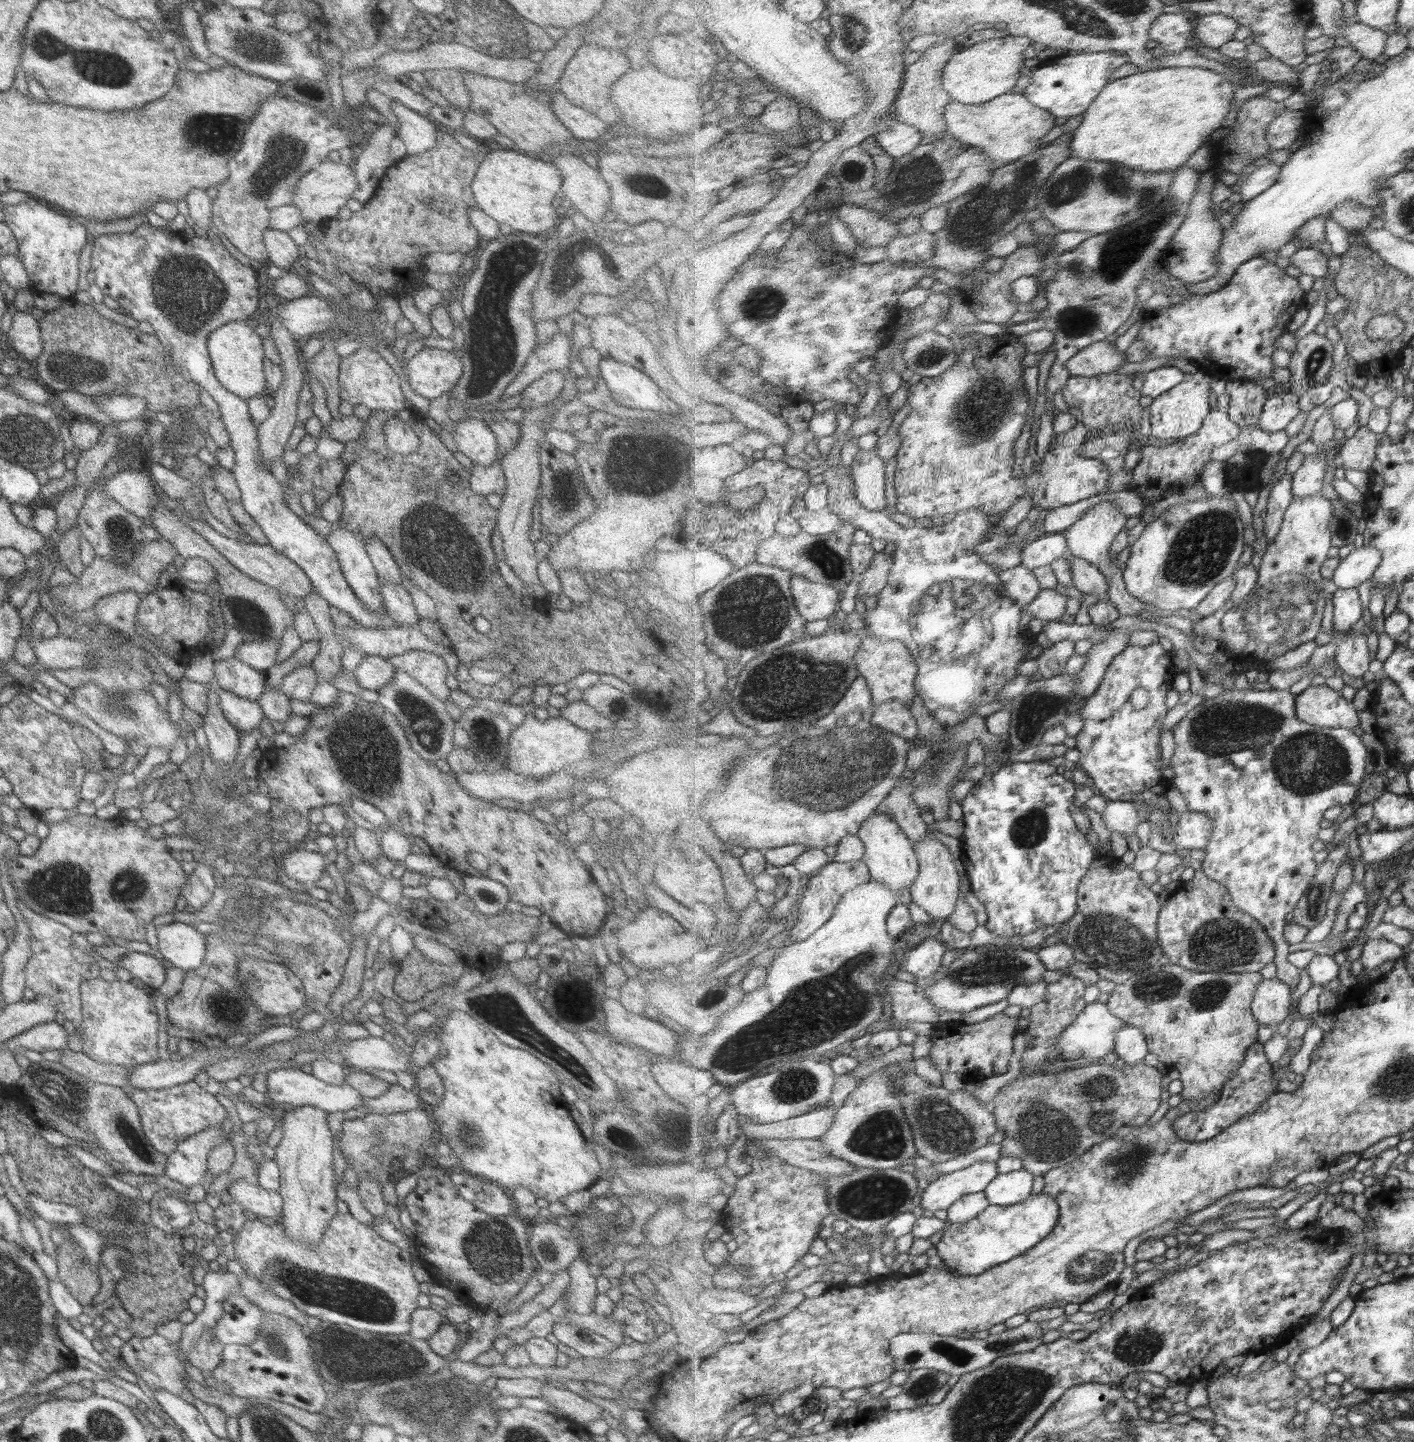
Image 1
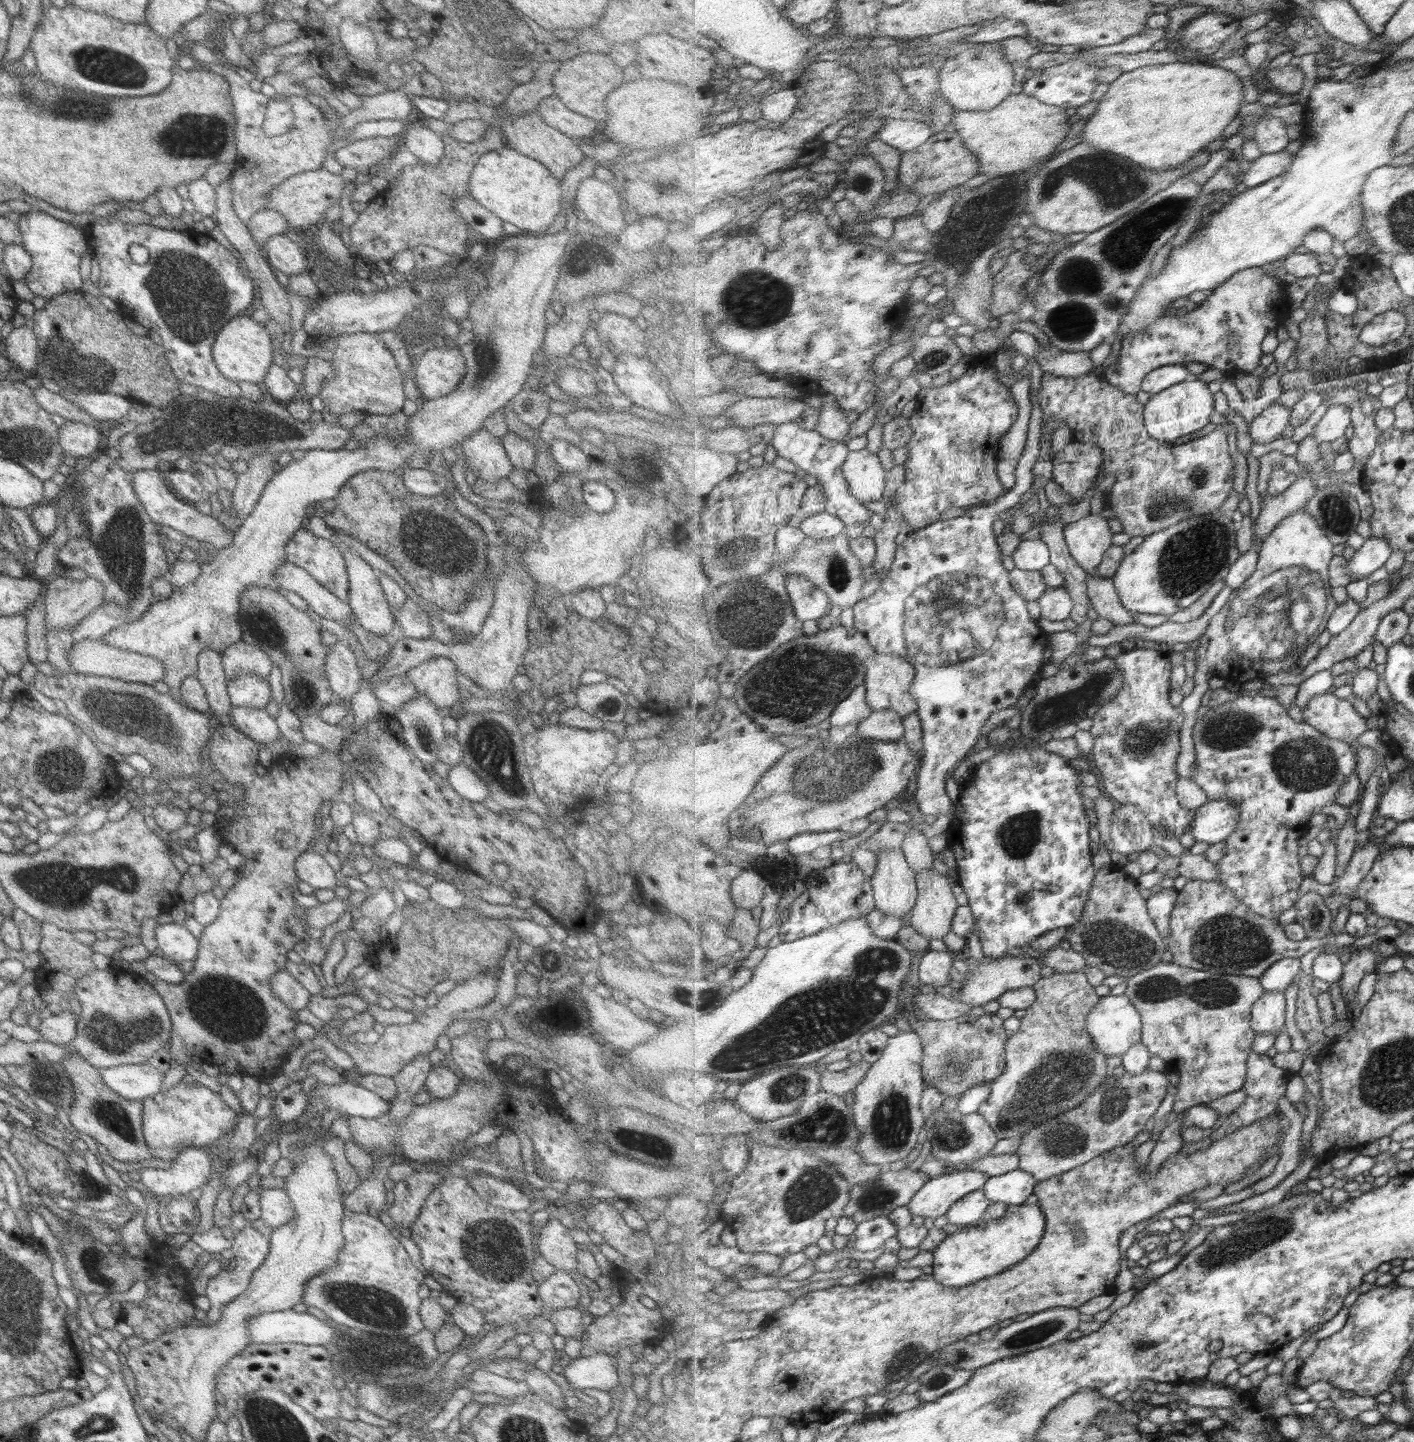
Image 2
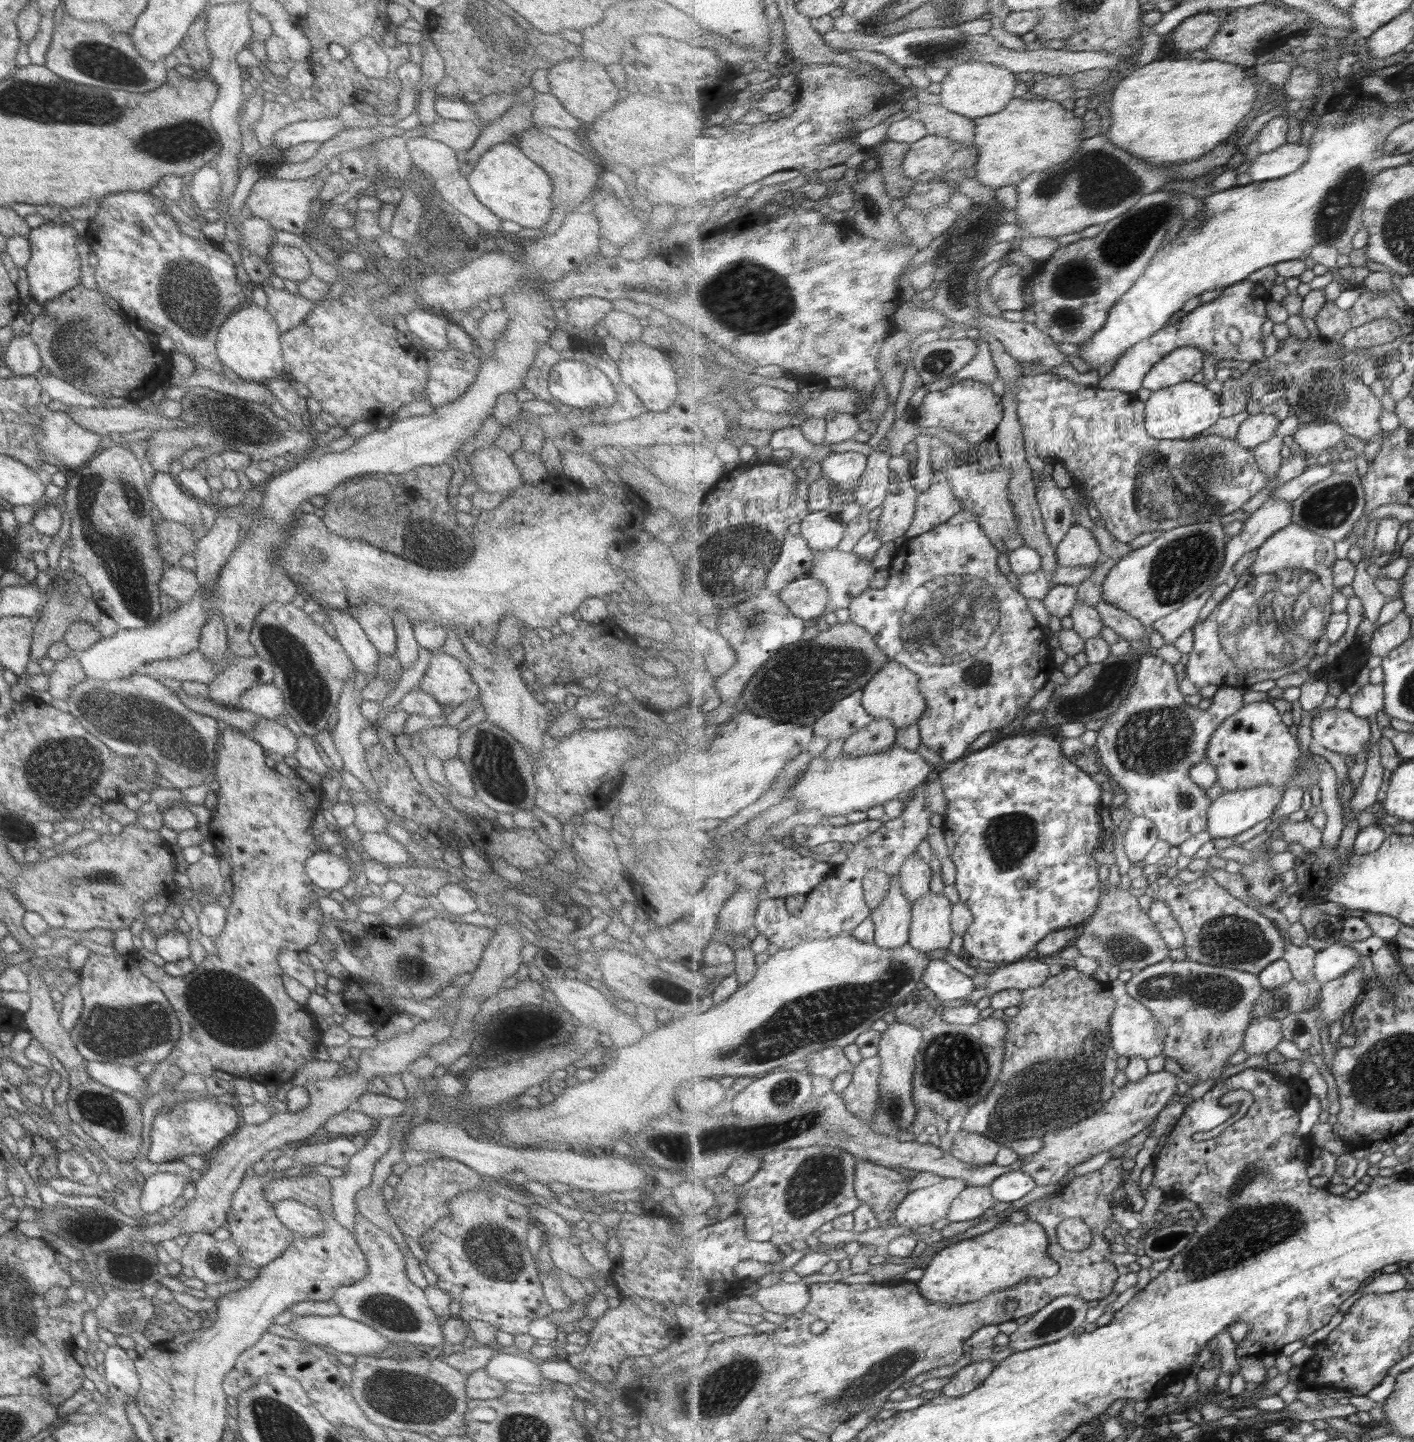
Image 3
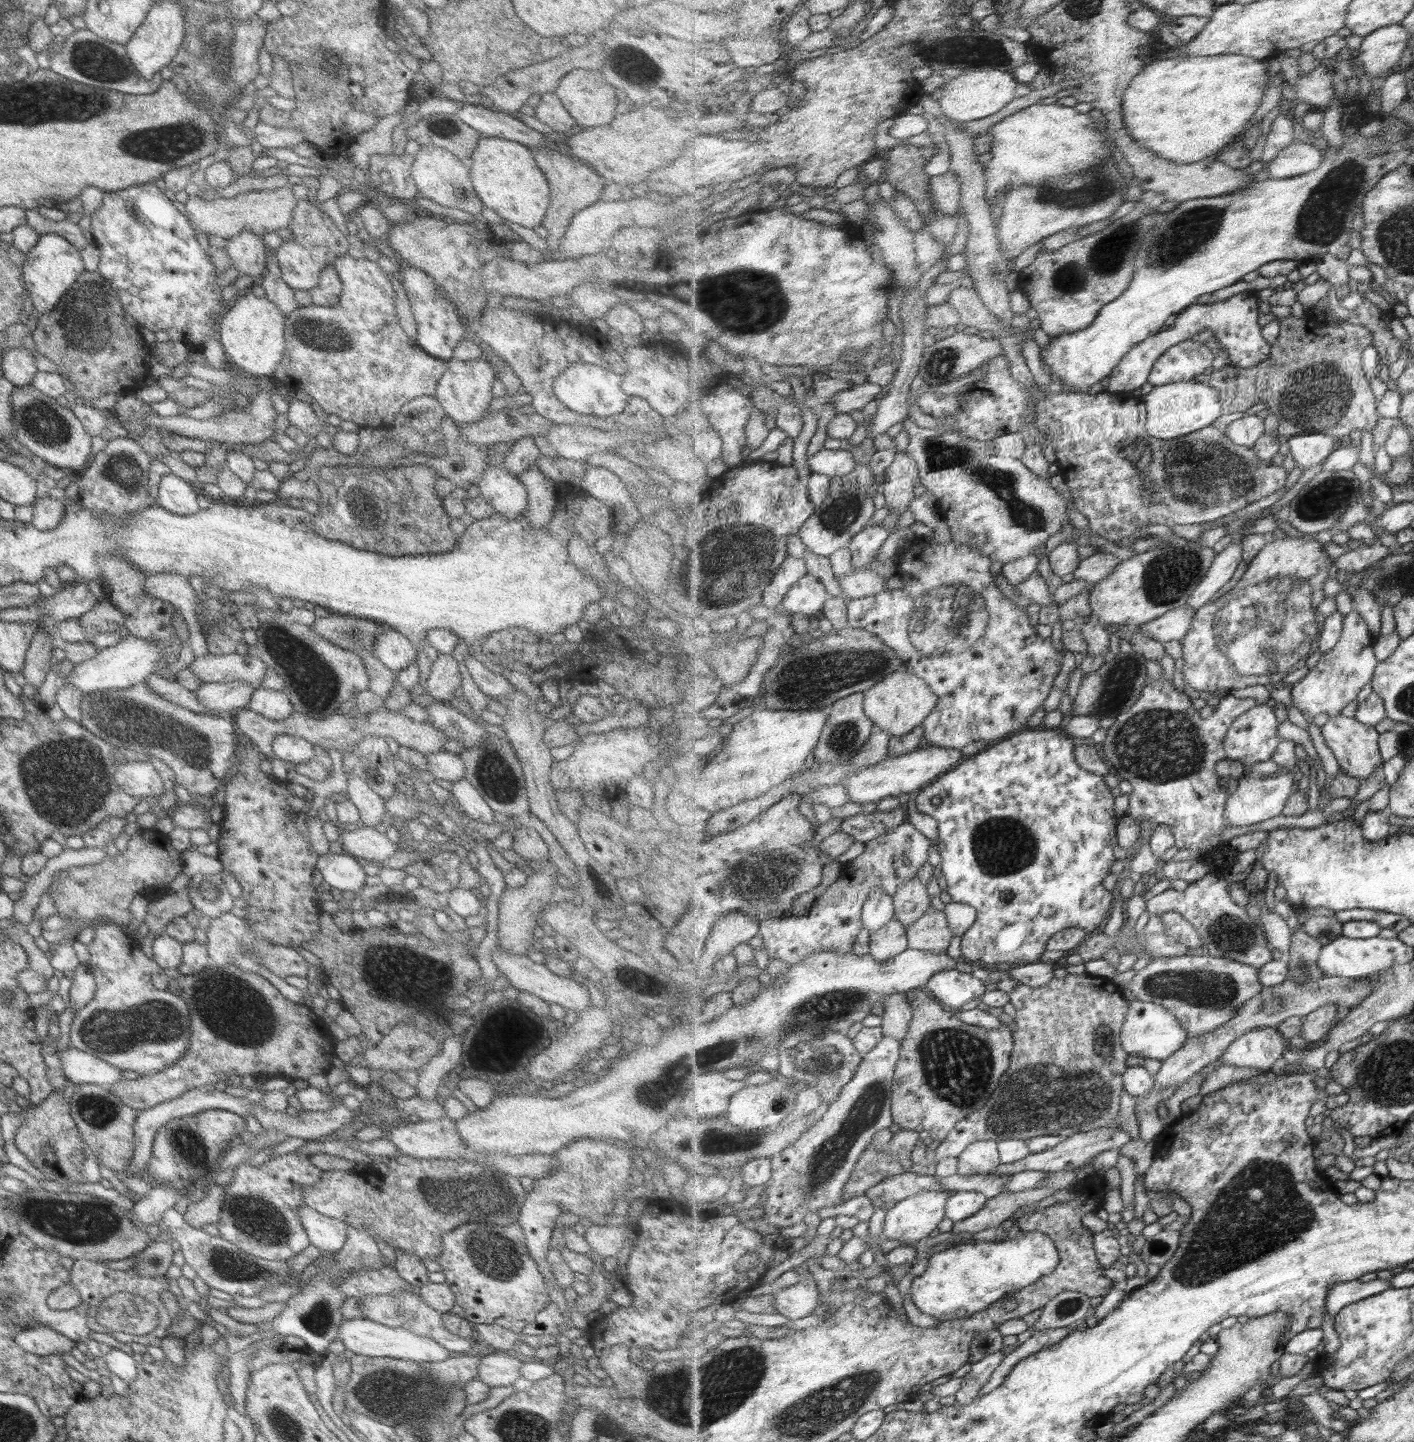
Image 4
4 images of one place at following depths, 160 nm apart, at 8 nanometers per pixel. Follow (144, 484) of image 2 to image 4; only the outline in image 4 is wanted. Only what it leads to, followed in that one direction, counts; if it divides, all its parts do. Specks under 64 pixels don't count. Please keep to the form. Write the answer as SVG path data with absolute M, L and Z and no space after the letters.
M167 473L160 478L155 501L167 512L188 515L198 511L195 501L197 495L198 490L191 484Z

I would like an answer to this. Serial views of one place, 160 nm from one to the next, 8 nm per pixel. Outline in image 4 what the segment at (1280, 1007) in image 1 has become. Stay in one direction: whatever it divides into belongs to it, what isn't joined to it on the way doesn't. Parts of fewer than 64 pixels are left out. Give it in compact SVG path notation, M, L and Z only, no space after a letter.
M1263 1027L1246 1032L1230 1044L1220 1058L1221 1064L1237 1068L1257 1068L1270 1071L1287 1048L1286 1036L1277 1028Z

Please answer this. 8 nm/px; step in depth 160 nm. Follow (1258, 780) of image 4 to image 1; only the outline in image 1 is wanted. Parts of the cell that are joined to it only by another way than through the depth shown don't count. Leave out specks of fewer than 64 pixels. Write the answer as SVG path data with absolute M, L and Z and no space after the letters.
M1186 811L1179 814L1179 821L1168 844L1175 843L1176 850L1188 852L1192 848L1205 850L1212 841L1213 820L1203 812Z

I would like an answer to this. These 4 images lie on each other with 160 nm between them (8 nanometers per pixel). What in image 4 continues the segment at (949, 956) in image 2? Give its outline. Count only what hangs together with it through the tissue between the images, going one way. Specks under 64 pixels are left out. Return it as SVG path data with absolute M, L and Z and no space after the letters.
M947 970L938 972L925 987L936 999L951 1006L961 1008L967 1002L980 999L987 991L987 981L979 980L975 974Z

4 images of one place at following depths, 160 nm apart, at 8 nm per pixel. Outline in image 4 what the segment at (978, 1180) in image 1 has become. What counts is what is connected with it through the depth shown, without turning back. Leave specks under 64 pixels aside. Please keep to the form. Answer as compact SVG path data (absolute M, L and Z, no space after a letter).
M931 1191L923 1194L917 1194L899 1202L895 1208L891 1208L886 1213L886 1219L883 1225L883 1234L881 1238L886 1240L897 1240L903 1243L903 1246L924 1243L933 1230L939 1228L947 1214L947 1202L950 1201L953 1192Z

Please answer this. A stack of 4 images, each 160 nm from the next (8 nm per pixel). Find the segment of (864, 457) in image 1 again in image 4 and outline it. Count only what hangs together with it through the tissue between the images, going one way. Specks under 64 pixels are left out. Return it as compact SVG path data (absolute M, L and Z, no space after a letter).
M823 449L821 452L808 457L807 464L811 472L826 474L831 478L849 476L848 474L852 473L857 466L851 451L829 449Z

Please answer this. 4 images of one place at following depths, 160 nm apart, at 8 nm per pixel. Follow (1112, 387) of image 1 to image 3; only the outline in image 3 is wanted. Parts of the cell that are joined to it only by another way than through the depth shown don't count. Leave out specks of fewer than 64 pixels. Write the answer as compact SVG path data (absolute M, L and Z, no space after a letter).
M1050 372L1034 375L1030 380L1026 377L1021 377L1016 382L1014 390L1017 392L1017 416L1023 427L1026 452L1037 455L1041 459L1054 456L1053 458L1056 461L1062 461L1065 468L1075 478L1075 481L1077 481L1077 487L1079 487L1080 492L1084 492L1084 494L1089 496L1091 502L1096 505L1096 509L1100 513L1100 518L1104 521L1106 530L1119 542L1133 542L1137 536L1141 536L1145 532L1151 532L1151 530L1168 531L1178 526L1191 525L1196 522L1214 522L1220 516L1225 516L1225 514L1231 514L1234 510L1239 510L1253 496L1257 496L1261 490L1265 490L1265 488L1273 490L1270 478L1267 478L1268 474L1260 469L1258 459L1253 454L1252 449L1241 446L1236 438L1230 439L1219 435L1207 435L1176 442L1153 438L1146 429L1146 403L1136 399L1134 393L1127 393L1126 391L1117 389L1107 390L1099 386L1081 385Z

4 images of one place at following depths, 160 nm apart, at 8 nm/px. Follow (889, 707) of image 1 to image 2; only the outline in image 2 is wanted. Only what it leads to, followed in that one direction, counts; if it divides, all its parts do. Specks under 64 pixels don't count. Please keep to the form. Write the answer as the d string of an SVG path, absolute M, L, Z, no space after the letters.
M893 710L875 711L870 718L858 726L861 739L879 741L903 741L905 724L901 716Z

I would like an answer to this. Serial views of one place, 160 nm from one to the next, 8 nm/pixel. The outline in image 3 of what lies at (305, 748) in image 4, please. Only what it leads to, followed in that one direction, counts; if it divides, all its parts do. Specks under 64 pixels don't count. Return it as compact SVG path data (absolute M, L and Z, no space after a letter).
M260 718L259 723L251 727L249 737L255 743L259 743L267 755L272 753L291 757L295 753L295 735L274 721Z

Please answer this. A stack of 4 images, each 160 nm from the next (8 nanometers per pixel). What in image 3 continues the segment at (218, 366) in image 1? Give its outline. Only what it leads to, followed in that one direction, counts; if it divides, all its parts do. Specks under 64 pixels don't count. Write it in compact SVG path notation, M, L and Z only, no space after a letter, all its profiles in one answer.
M247 304L227 317L218 328L215 342L216 358L221 366L232 370L243 381L264 383L281 375L283 361L279 346L279 327L264 308Z

